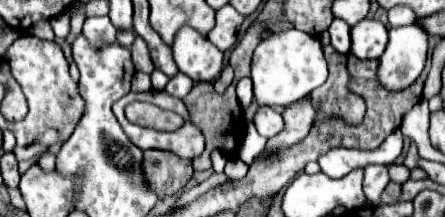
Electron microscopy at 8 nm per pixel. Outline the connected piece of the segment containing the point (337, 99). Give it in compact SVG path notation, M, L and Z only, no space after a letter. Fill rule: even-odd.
M323 46L325 60L329 64L329 78L327 82L313 90L311 94L317 94L321 98L321 114L317 114L317 120L327 116L341 116L345 122L361 122L365 116L365 100L359 98L359 94L349 92L349 70L347 70L347 55L337 54L333 46Z

